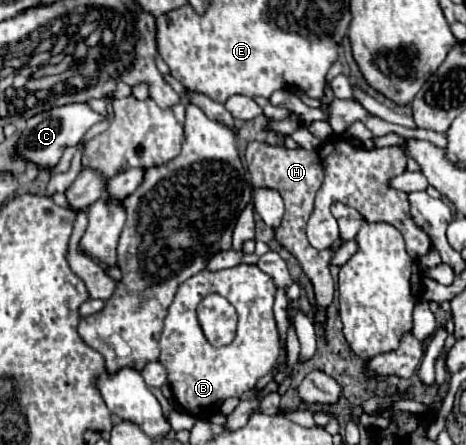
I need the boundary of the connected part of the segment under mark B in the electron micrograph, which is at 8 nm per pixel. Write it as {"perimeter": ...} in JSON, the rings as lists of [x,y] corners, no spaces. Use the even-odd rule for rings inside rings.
{"perimeter":[[[239,264],[235,268],[219,272],[203,270],[201,274],[195,274],[179,286],[173,304],[169,306],[165,328],[161,332],[159,362],[161,366],[165,366],[173,396],[185,412],[207,420],[219,414],[223,400],[231,396],[239,398],[243,392],[255,388],[261,376],[273,370],[279,356],[279,332],[273,318],[273,296],[273,280],[255,264]],[[209,292],[231,298],[231,304],[237,310],[237,336],[229,346],[215,348],[205,342],[205,336],[197,322],[197,304]]]}

